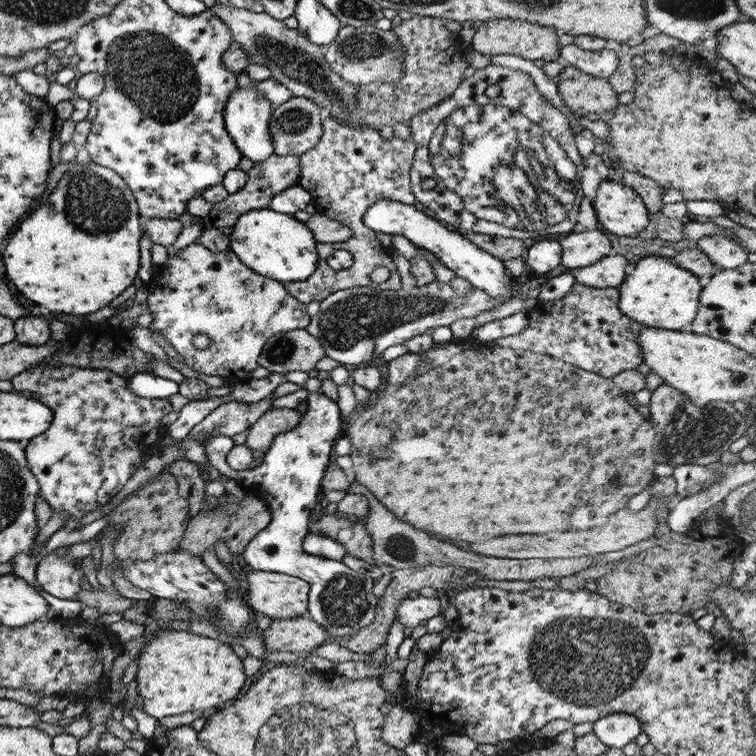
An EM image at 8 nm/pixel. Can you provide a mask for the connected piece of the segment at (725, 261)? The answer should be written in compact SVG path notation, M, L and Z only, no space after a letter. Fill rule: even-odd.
M702 236L693 245L698 245L707 258L720 270L729 270L747 263L747 250L731 237Z

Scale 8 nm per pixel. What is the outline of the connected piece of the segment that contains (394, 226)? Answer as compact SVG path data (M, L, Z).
M387 200L377 201L363 213L362 223L375 233L401 234L414 246L428 250L440 262L443 262L445 268L455 272L459 278L464 278L472 287L481 289L492 299L503 297L507 302L516 295L503 262L483 252L478 246L475 246L475 243L469 242L459 234L459 230L454 230L437 221L418 205L405 205L401 202Z

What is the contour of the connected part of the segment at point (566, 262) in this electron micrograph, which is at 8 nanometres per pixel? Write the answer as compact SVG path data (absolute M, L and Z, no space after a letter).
M586 230L561 238L560 264L563 268L583 268L611 254L609 240L597 230Z

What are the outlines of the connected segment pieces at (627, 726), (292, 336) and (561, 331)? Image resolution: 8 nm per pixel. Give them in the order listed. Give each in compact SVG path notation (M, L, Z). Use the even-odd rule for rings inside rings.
M625 713L607 714L592 723L592 733L609 748L620 749L633 741L640 731L640 722Z
M304 329L276 333L269 337L257 357L258 366L270 373L285 374L293 370L309 372L324 350L319 341Z
M575 282L571 290L563 298L554 300L554 302L537 302L535 307L527 312L528 323L520 333L514 334L515 336L507 336L507 338L499 338L499 340L488 344L491 346L518 348L535 354L560 358L567 364L597 373L603 378L611 379L622 370L635 369L643 362L641 347L635 339L637 339L637 335L644 326L621 314L616 305L617 299L618 287L591 288Z

